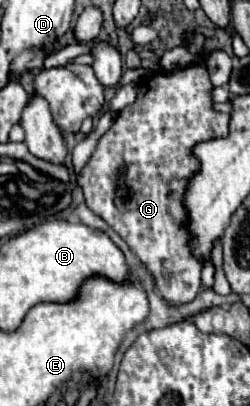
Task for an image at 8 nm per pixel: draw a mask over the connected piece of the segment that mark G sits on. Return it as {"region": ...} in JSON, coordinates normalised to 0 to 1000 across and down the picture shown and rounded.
{"region":[[[808,158],[752,163],[704,177],[624,177],[552,202],[552,241],[528,261],[480,271],[448,315],[392,345],[376,379],[312,433],[312,453],[344,478],[344,502],[416,537],[520,606],[520,616],[608,670],[632,724],[688,754],[752,749],[800,719],[808,650],[760,626],[760,581],[736,562],[744,522],[728,507],[728,473],[744,448],[792,419],[792,394],[768,384],[768,360],[840,340],[912,330],[920,281],[856,276],[840,241],[840,192]]]}

